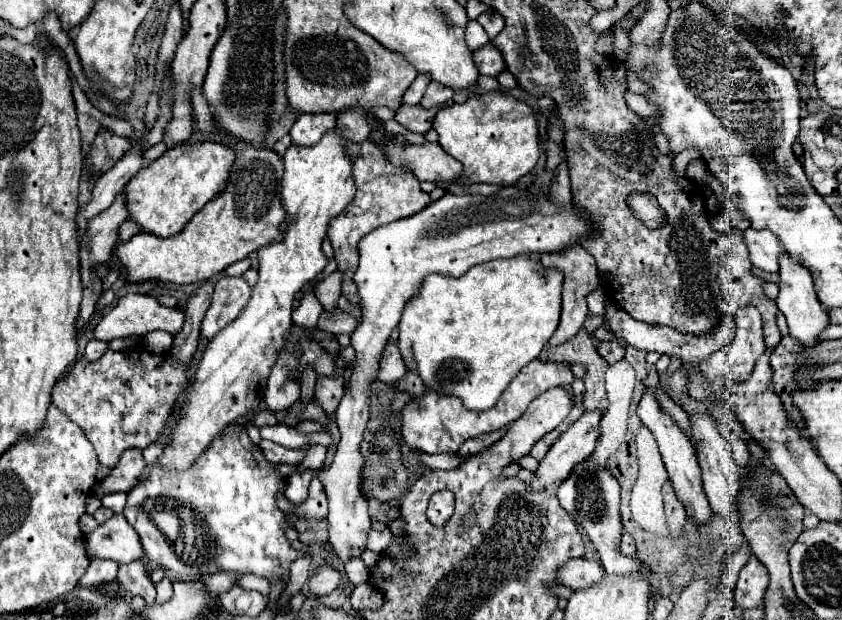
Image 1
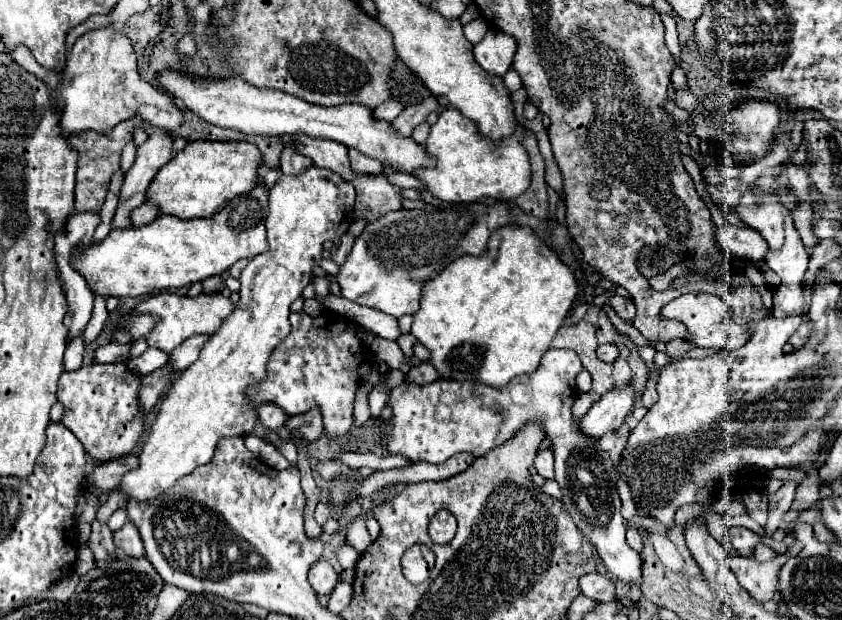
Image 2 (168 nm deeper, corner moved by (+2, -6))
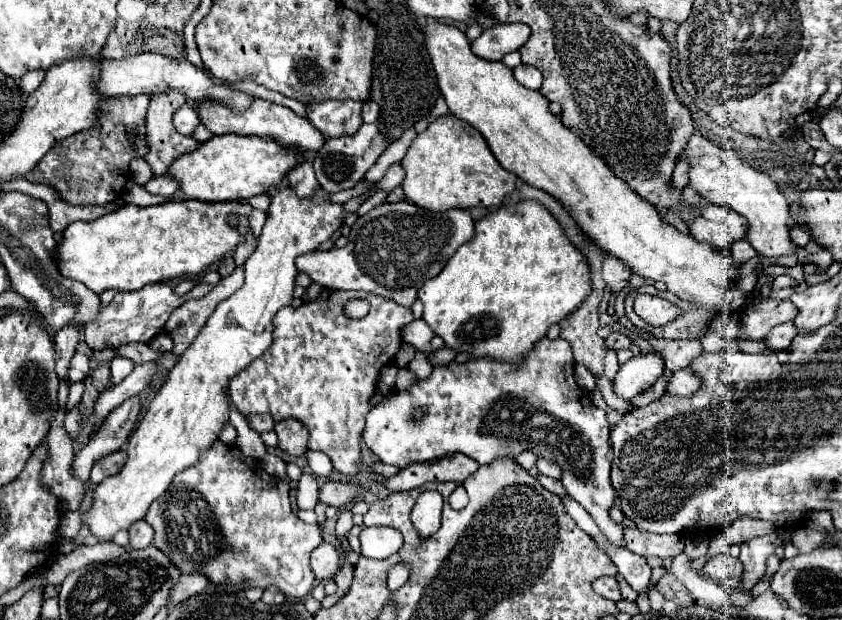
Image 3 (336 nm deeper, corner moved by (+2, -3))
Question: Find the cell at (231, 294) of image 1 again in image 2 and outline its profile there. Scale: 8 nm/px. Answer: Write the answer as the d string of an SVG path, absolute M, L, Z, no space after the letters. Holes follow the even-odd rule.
M190 336L188 340L184 340L178 348L174 348L170 354L168 354L168 362L170 368L174 368L174 372L182 372L186 366L190 366L198 354L200 354L200 348L204 346L204 342L208 340L208 336Z

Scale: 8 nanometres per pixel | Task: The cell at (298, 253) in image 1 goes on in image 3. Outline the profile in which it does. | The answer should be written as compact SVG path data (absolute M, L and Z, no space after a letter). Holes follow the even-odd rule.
M276 185L258 247L244 263L244 285L216 307L194 343L180 355L178 365L168 373L144 419L128 439L128 461L122 471L96 485L92 507L82 515L92 535L100 541L112 541L116 531L144 519L146 509L170 487L172 477L196 465L200 455L218 441L230 415L226 391L232 377L272 345L274 317L294 299L296 259L316 251L342 223L344 205L332 203L330 193L322 187L312 197L298 197L294 187Z

